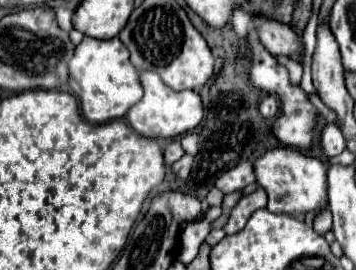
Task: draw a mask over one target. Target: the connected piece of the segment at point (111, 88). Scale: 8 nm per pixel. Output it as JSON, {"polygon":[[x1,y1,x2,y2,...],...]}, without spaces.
{"polygon":[[84,37,74,49,74,57,68,63,70,79,68,85,76,97,82,101,82,115,90,123,106,123,112,119,122,119,126,111,142,99,142,85,136,67,128,59,128,49,120,39,92,39]]}

